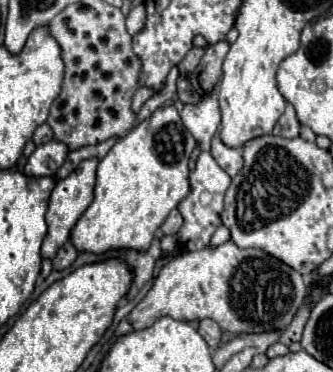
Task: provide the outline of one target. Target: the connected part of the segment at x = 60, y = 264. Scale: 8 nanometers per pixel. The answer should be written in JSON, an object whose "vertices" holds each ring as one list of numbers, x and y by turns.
{"vertices":[[68,240,68,242,58,250,58,254,52,258,52,264,54,264,56,270,64,270,64,268,68,268,68,266,76,260,76,256,78,256,78,252,76,252,72,240]]}

